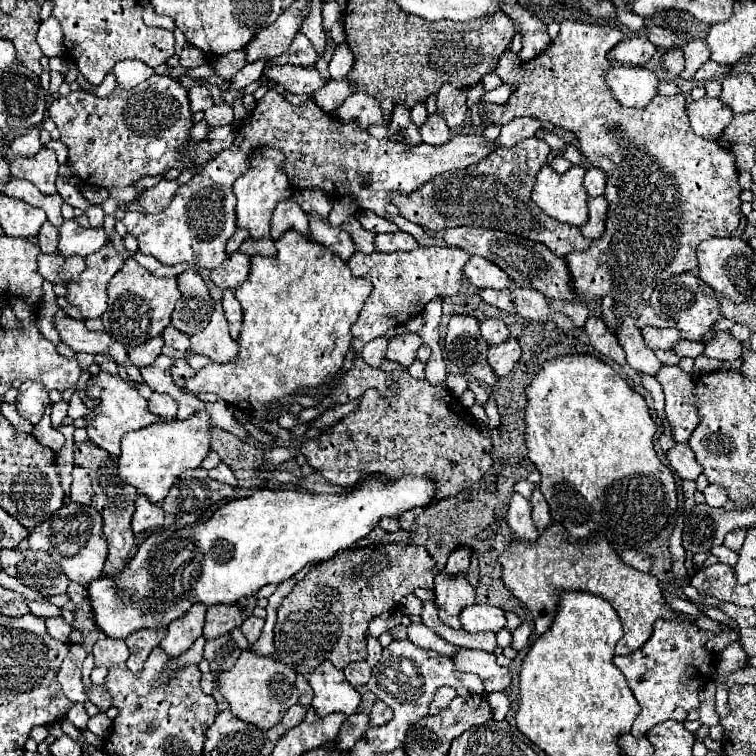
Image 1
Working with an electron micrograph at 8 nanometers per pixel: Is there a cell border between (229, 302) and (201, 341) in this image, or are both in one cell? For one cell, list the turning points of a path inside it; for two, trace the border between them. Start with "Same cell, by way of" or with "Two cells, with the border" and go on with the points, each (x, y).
Two cells, with the border (221, 300), (223, 311), (225, 312), (226, 320), (229, 326), (230, 336), (232, 336), (234, 340), (237, 340)

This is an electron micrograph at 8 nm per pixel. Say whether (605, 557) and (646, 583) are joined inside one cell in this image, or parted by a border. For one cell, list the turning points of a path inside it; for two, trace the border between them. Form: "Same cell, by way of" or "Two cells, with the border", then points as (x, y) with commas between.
Same cell, by way of (627, 570)

